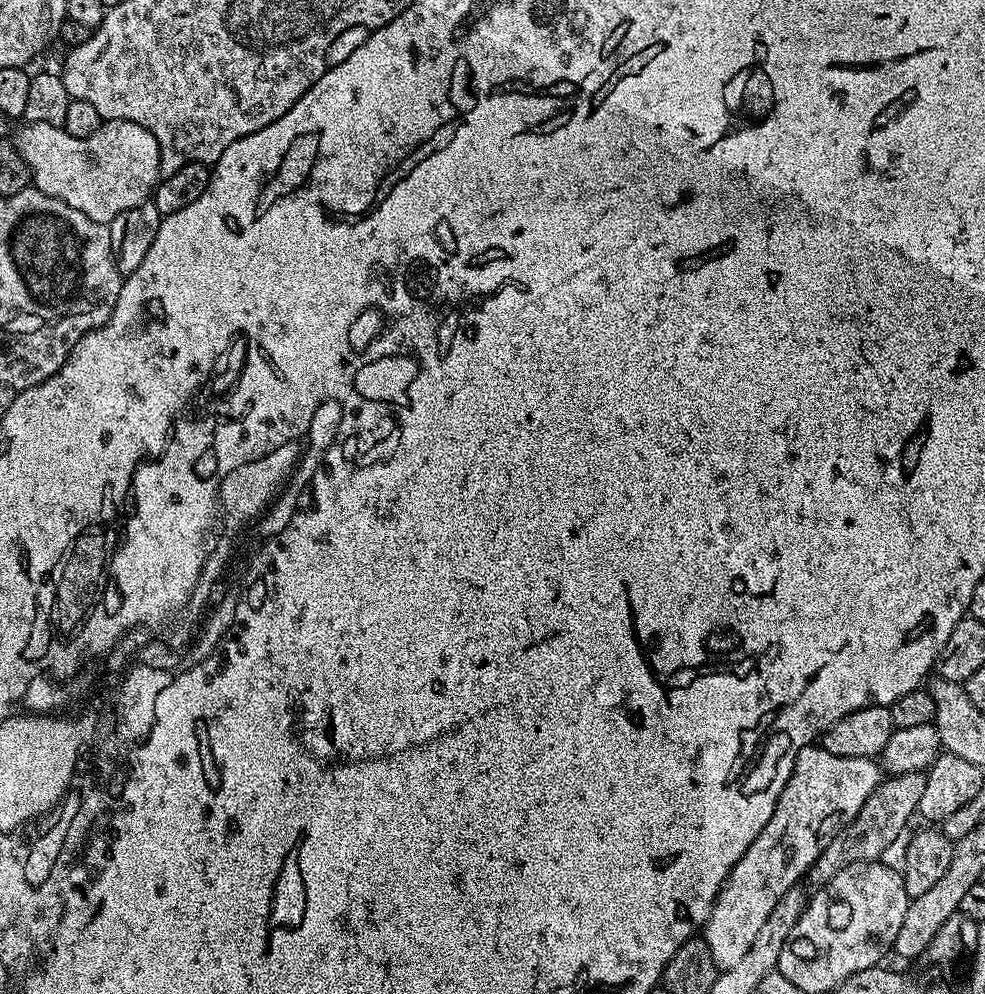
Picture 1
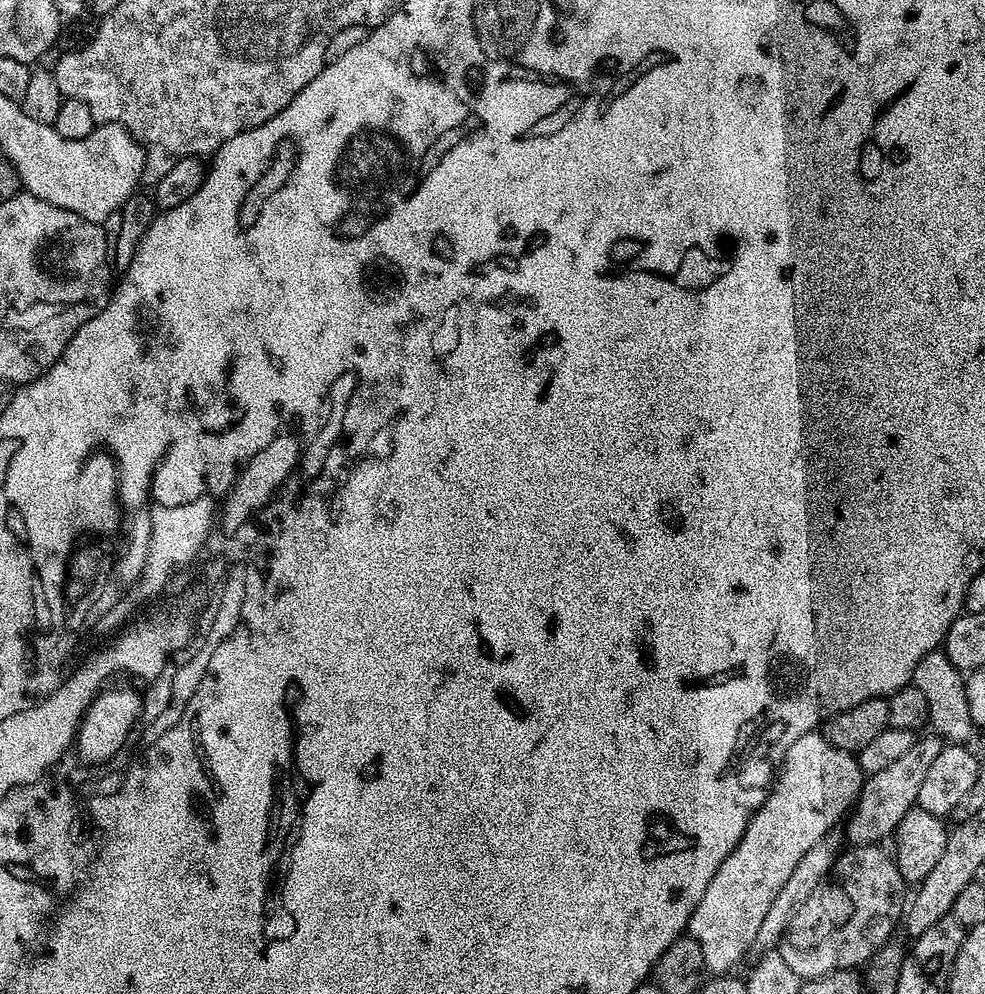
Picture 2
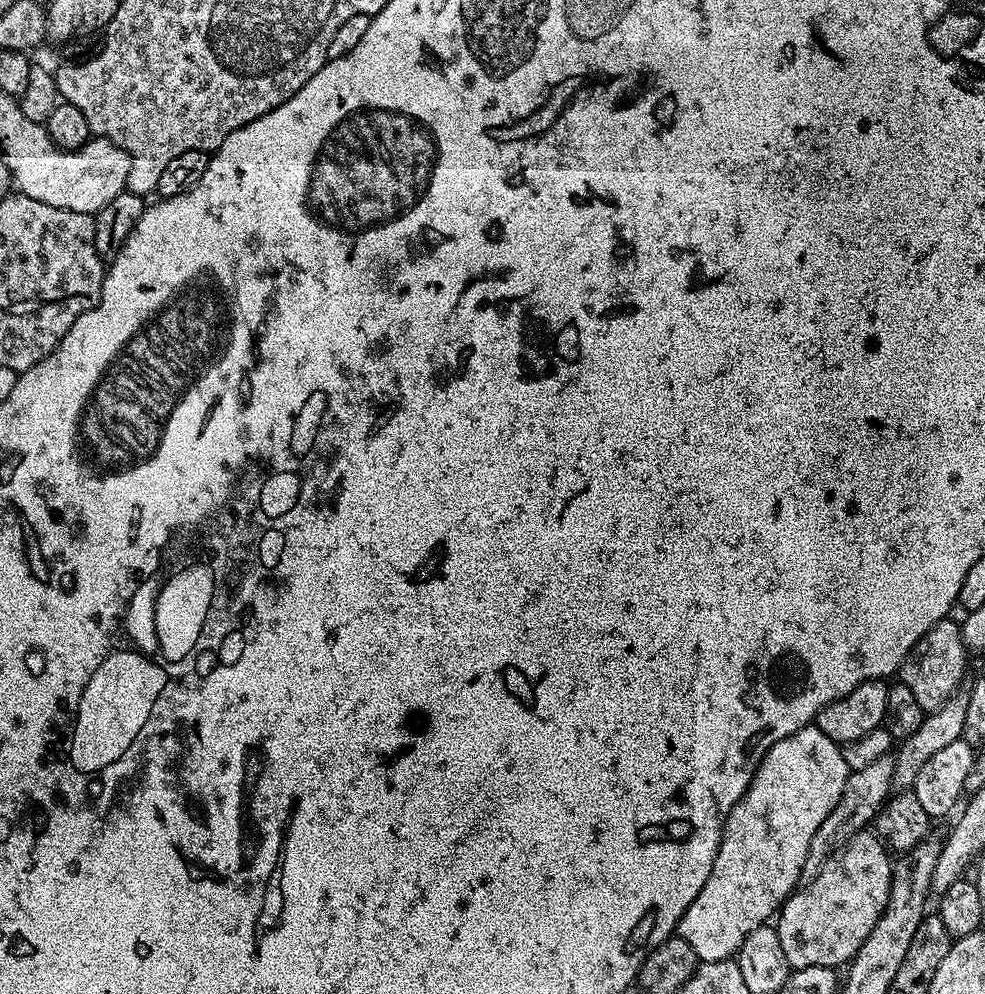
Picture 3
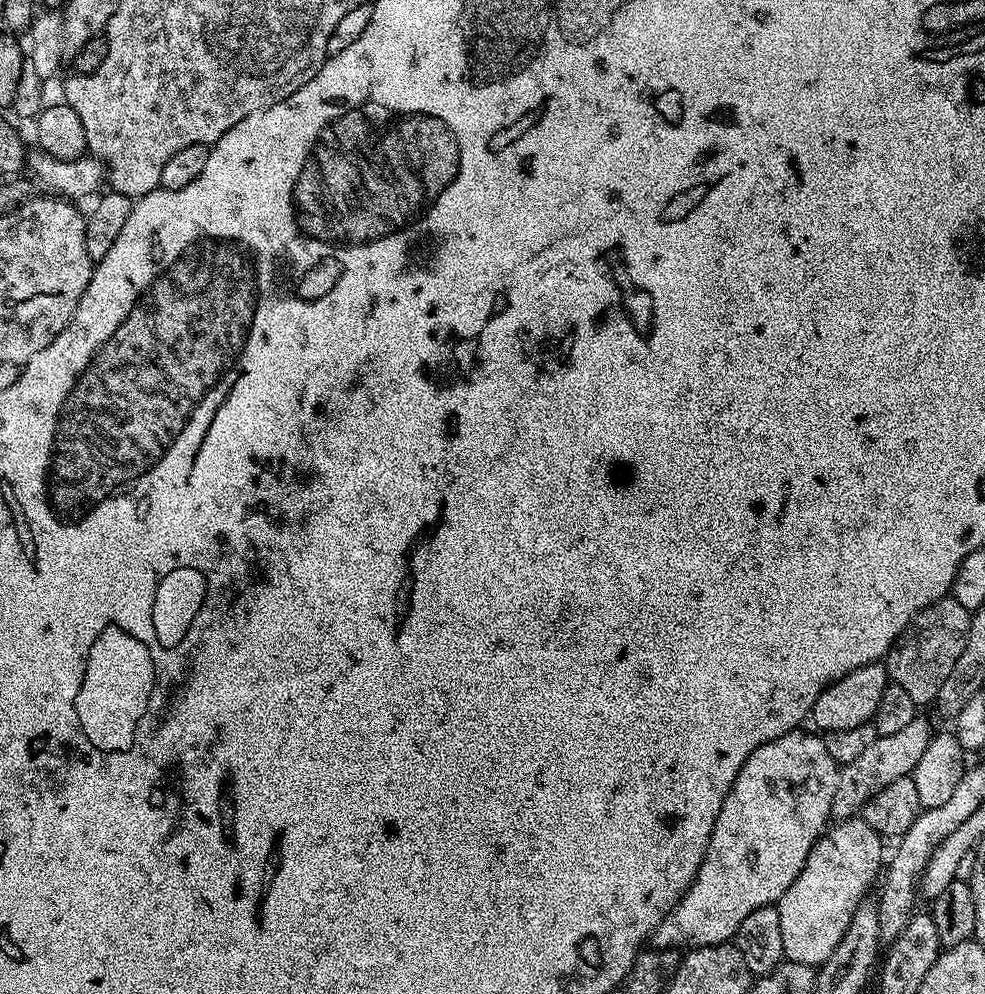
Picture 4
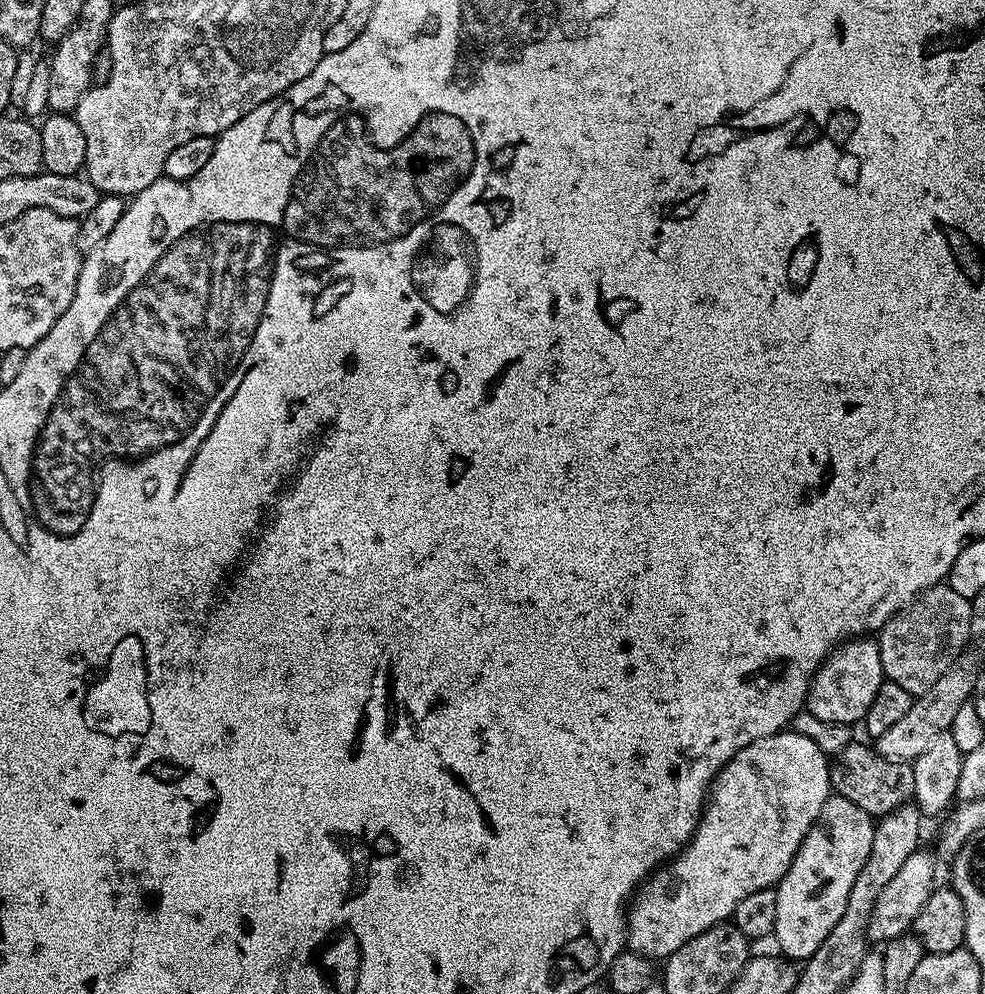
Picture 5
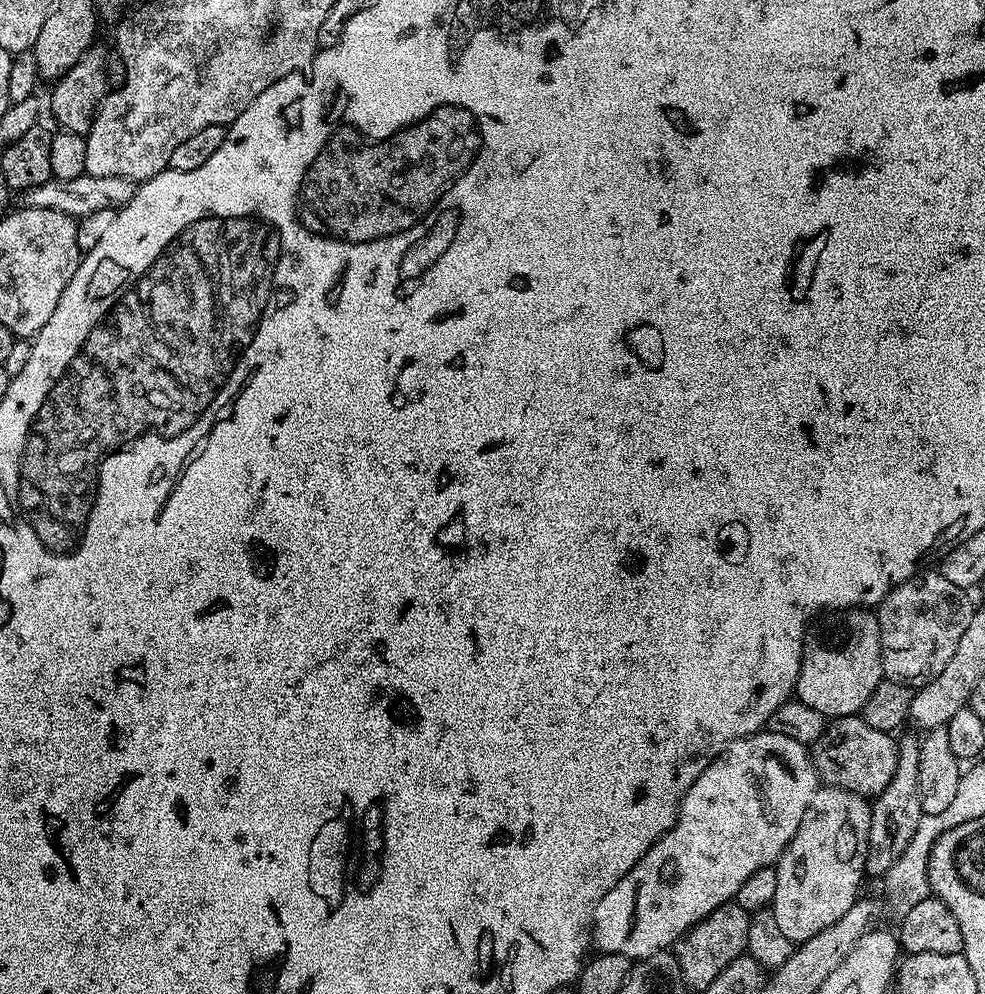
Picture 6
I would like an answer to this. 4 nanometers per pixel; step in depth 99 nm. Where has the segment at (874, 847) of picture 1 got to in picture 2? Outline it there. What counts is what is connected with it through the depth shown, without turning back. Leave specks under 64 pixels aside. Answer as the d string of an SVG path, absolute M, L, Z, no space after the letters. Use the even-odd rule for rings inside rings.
M927 735L913 739L910 750L906 750L902 758L897 758L896 761L890 762L890 766L878 770L878 774L865 779L859 797L851 809L850 819L847 821L849 824L846 840L849 845L876 844L887 836L893 835L898 822L906 818L911 808L917 807L918 790L922 787L922 781L926 779L926 770L930 770L930 765L933 764L934 758L938 758L942 747L939 736Z

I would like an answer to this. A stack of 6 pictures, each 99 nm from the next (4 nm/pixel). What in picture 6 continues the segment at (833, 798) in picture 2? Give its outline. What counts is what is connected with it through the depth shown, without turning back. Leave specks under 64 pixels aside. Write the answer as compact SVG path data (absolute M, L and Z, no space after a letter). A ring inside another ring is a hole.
M761 730L752 736L743 736L737 740L731 740L713 758L708 768L702 770L702 774L694 782L694 786L690 786L690 790L684 795L684 801L680 803L680 814L676 818L675 826L662 838L658 838L658 842L654 842L654 846L650 846L650 850L646 850L646 854L642 854L640 861L598 902L596 915L592 921L592 944L596 948L595 951L597 953L622 954L627 960L635 962L645 960L647 956L652 956L656 952L671 949L673 947L671 944L676 939L679 941L699 920L706 918L714 910L718 910L718 906L735 901L742 882L746 882L746 878L750 878L750 874L754 874L754 870L762 870L775 865L776 861L780 859L780 855L786 850L788 843L794 838L794 834L802 822L802 814L806 814L806 810L817 790L818 777L816 767L812 765L809 749L805 745L799 744L794 738L786 738L786 734L774 734L767 730Z

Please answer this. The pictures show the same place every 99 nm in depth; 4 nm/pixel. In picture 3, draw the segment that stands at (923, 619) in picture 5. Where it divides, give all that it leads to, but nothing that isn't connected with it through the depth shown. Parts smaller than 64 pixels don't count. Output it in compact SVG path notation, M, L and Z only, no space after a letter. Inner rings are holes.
M945 618L937 622L908 653L908 658L899 670L898 676L903 684L910 686L918 706L925 714L936 712L961 687L964 667L968 664L969 649L964 646L960 624Z

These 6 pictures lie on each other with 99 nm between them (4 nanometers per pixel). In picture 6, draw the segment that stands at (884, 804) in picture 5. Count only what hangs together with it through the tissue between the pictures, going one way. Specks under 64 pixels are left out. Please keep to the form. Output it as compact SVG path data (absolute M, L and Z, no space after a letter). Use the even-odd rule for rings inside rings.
M863 715L838 716L827 725L822 738L810 746L812 765L816 767L817 777L827 787L850 790L865 798L875 798L882 794L882 790L886 790L886 786L890 786L890 778L894 778L894 766L898 766L897 741L892 739L889 733L874 730L874 726L866 723Z

